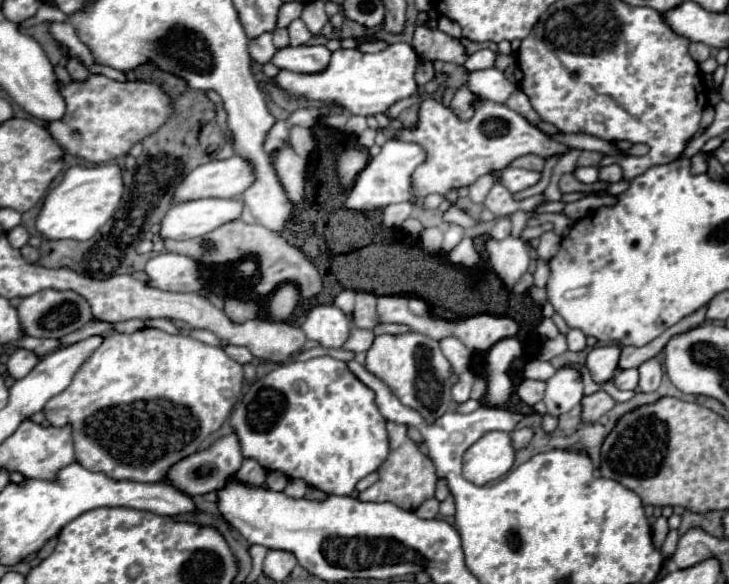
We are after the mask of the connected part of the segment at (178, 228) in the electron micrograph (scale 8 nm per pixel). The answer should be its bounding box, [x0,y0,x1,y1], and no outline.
[159,199,245,239]

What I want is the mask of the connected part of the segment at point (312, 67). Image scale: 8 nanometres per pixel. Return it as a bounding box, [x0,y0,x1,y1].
[271,45,331,73]

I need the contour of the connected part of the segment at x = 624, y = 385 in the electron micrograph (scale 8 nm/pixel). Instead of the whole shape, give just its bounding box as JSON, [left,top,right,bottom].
[615,369,639,391]

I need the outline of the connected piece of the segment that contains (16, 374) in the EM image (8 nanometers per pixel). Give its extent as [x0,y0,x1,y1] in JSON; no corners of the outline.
[7,349,37,379]

